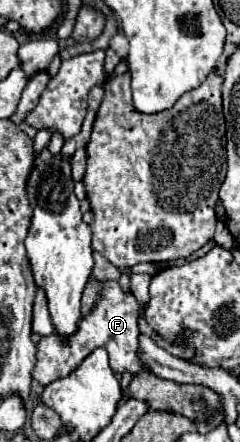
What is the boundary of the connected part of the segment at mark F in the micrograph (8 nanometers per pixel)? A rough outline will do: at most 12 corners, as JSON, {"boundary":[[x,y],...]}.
{"boundary":[[103,282],[77,334],[37,344],[33,380],[69,376],[95,348],[113,372],[145,372],[139,304]]}

